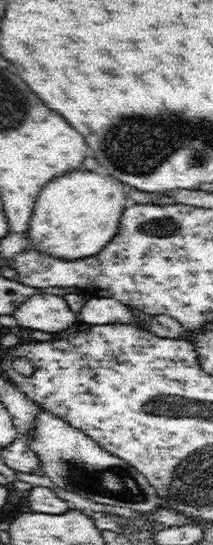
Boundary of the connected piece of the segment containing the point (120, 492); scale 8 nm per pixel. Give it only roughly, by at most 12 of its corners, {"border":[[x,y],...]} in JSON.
{"border":[[47,410],[29,444],[55,487],[143,514],[155,487]]}

